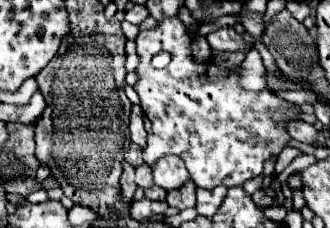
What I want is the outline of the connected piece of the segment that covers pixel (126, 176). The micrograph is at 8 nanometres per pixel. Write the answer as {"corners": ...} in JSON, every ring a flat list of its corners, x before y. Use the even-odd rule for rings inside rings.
{"corners":[[123,160,123,174,121,174,119,184,121,184,121,196,127,202,131,202,133,194,135,194,135,188,137,188,137,184,135,184,135,168,125,160]]}

